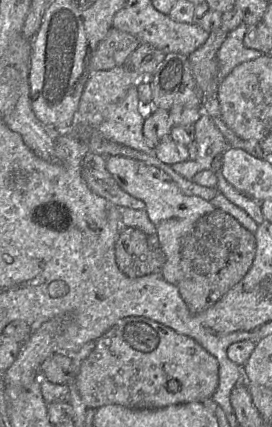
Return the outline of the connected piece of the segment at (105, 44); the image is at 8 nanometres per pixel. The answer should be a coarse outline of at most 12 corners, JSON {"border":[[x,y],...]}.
{"border":[[112,27],[93,53],[90,71],[124,65],[139,44]]}

